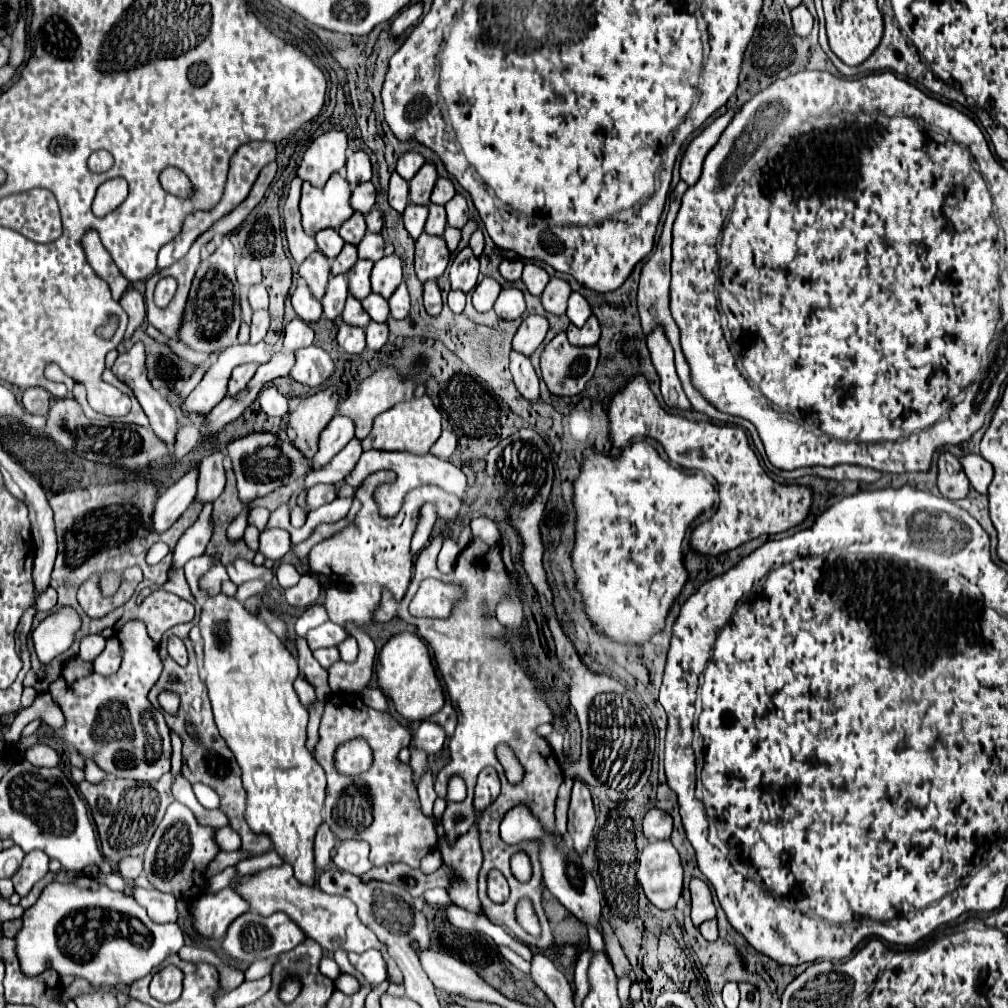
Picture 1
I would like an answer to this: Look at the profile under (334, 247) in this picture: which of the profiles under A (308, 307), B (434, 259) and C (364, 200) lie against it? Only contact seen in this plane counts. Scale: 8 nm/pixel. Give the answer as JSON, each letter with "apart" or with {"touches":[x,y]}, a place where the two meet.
{"A":"apart","B":"apart","C":"apart"}

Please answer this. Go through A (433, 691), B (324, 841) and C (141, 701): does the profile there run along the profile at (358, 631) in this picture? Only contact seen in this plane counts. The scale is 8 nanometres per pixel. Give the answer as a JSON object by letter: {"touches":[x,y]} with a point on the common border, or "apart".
{"A":{"touches":[375,661]},"B":"apart","C":"apart"}

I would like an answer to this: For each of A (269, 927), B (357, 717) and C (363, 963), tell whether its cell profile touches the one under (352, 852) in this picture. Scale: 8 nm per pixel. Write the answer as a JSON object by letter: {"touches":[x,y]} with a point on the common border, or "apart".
{"A":"apart","B":{"touches":[367,846]},"C":"apart"}

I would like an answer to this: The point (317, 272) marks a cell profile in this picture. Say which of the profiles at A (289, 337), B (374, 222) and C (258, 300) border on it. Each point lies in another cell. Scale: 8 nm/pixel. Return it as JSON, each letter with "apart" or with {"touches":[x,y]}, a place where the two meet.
{"A":"apart","B":"apart","C":"apart"}

